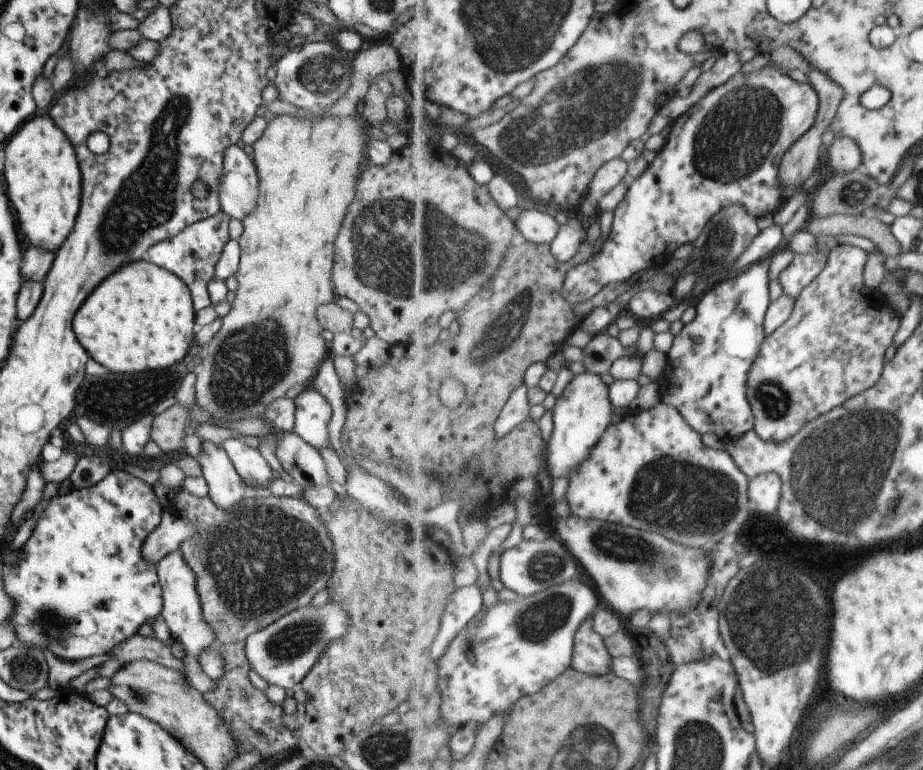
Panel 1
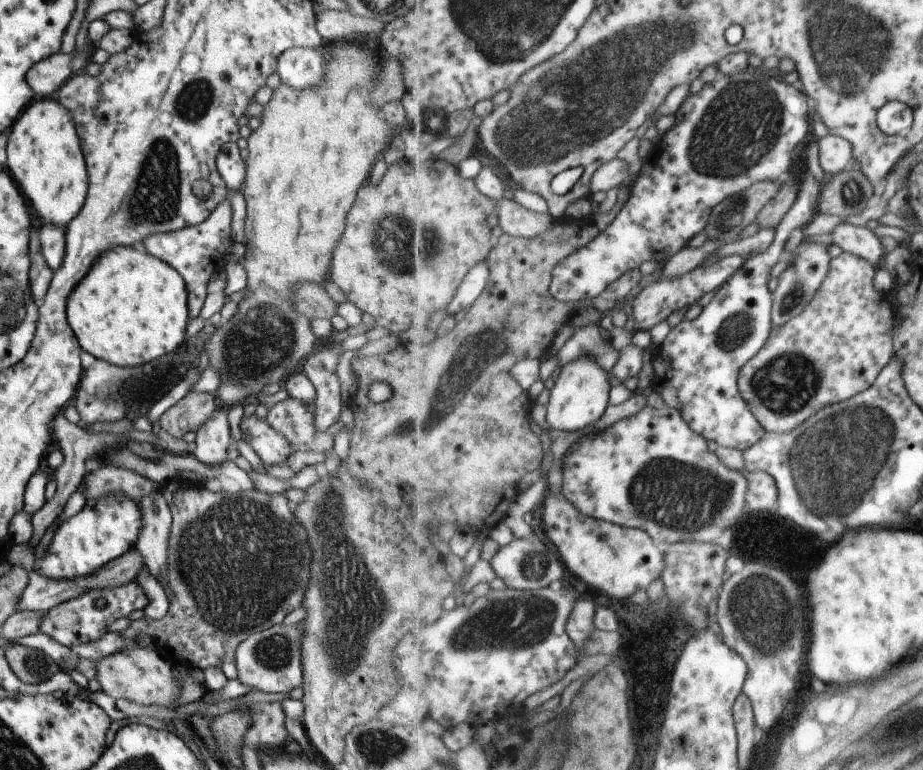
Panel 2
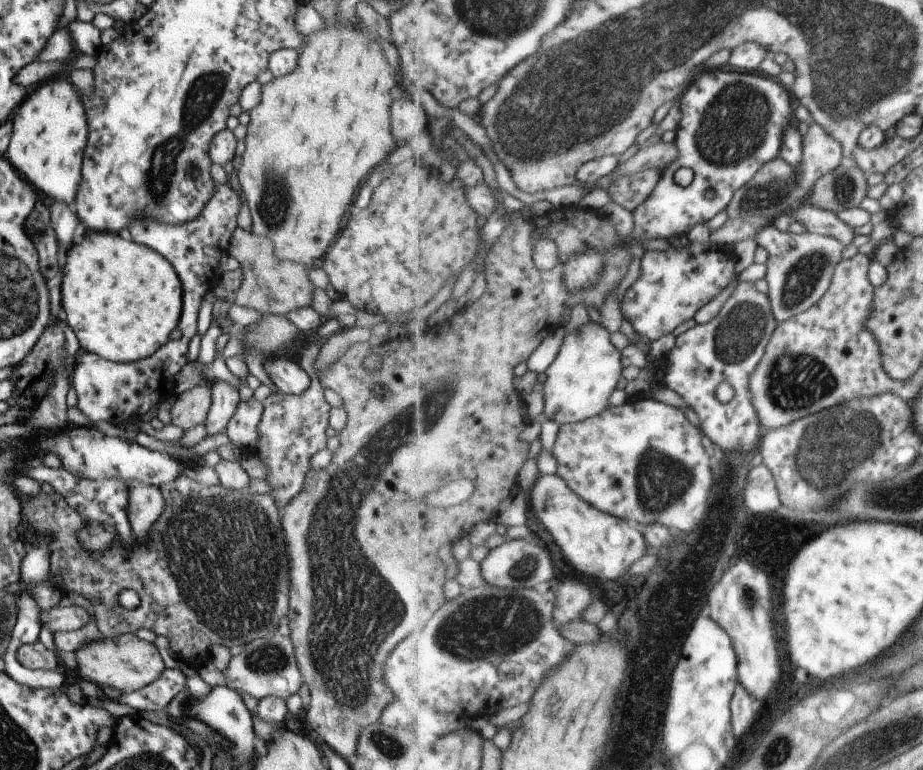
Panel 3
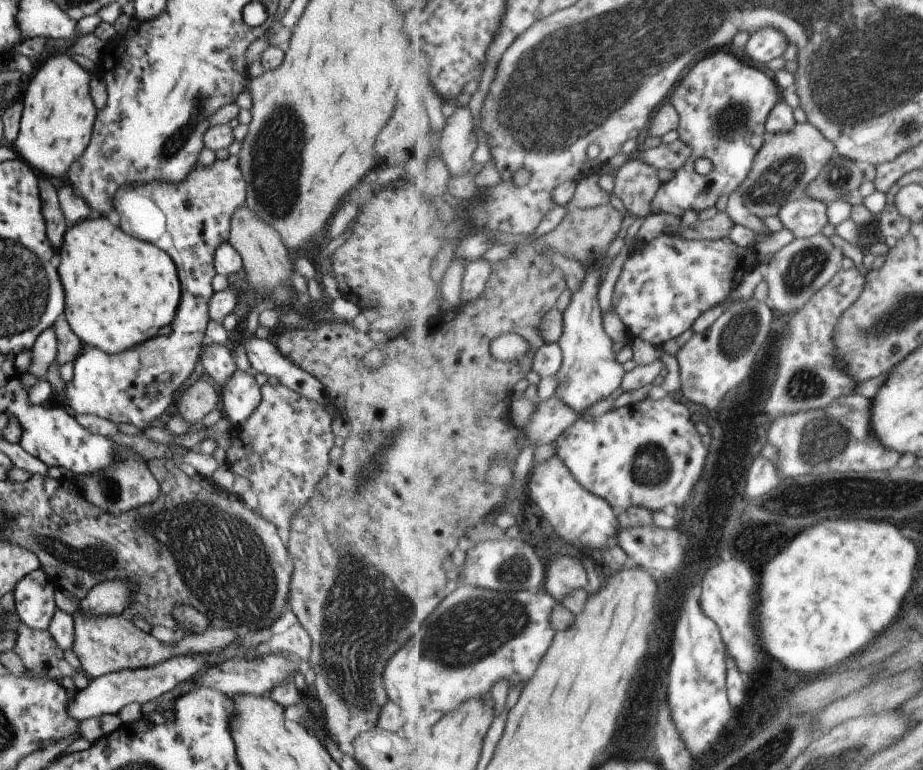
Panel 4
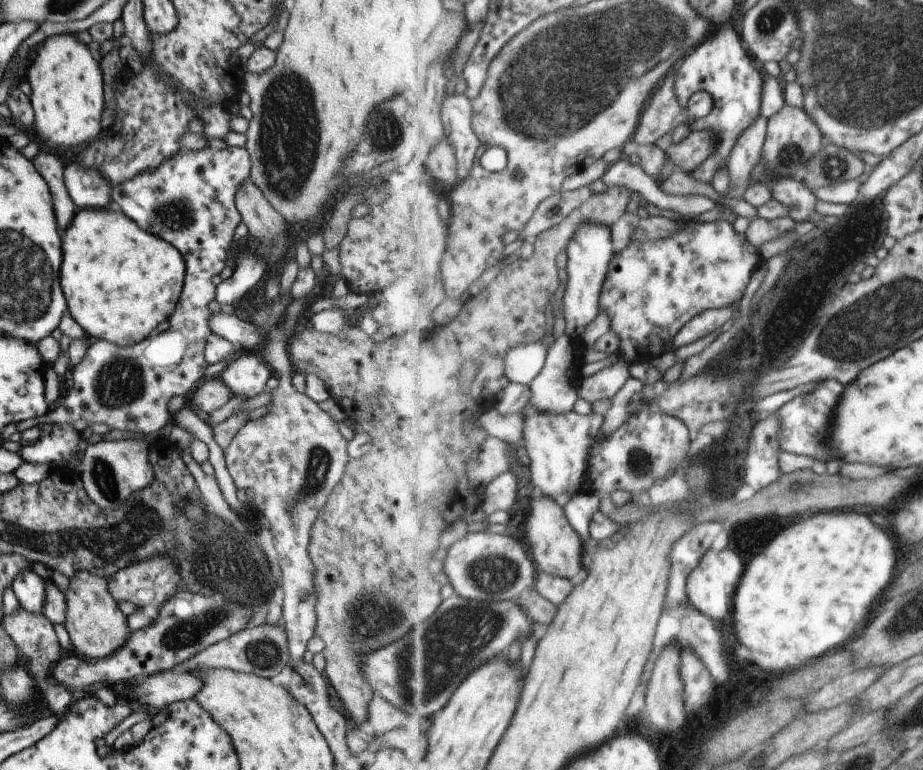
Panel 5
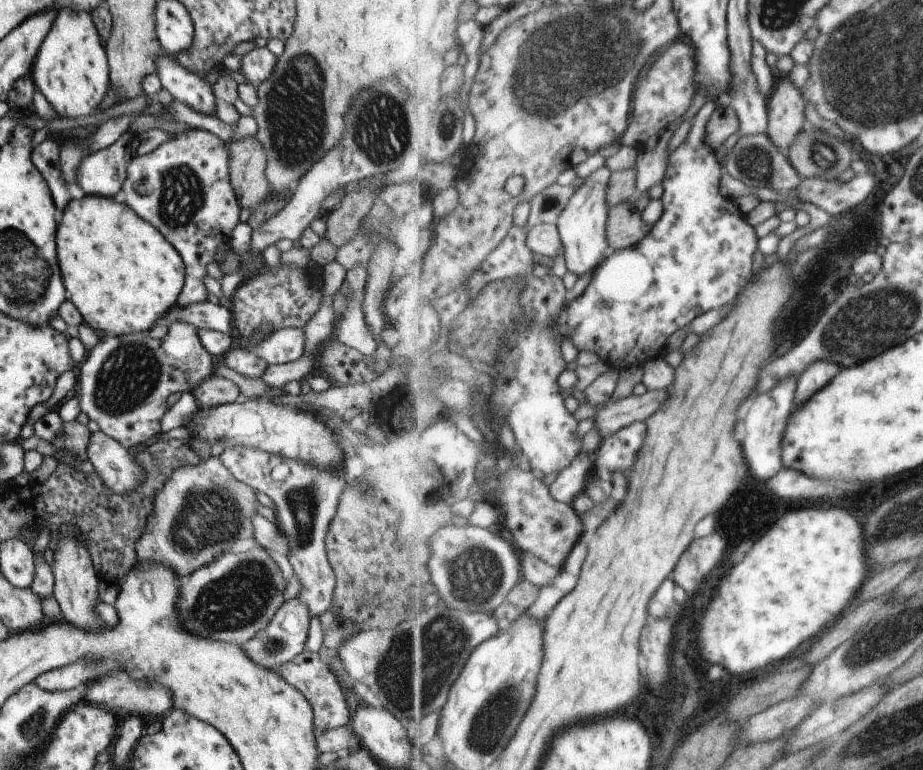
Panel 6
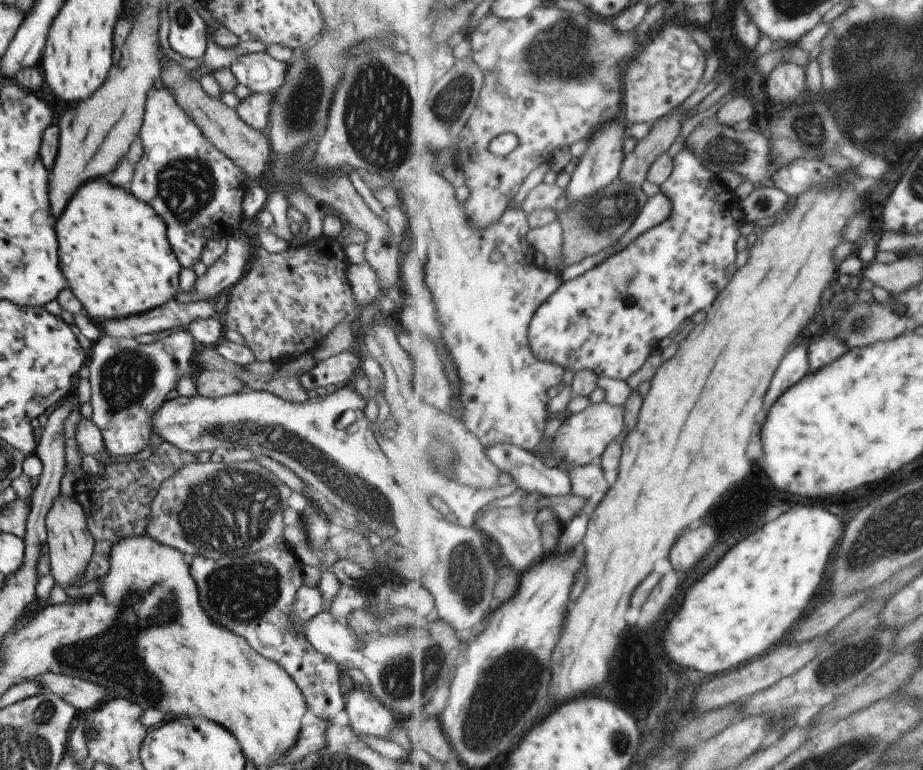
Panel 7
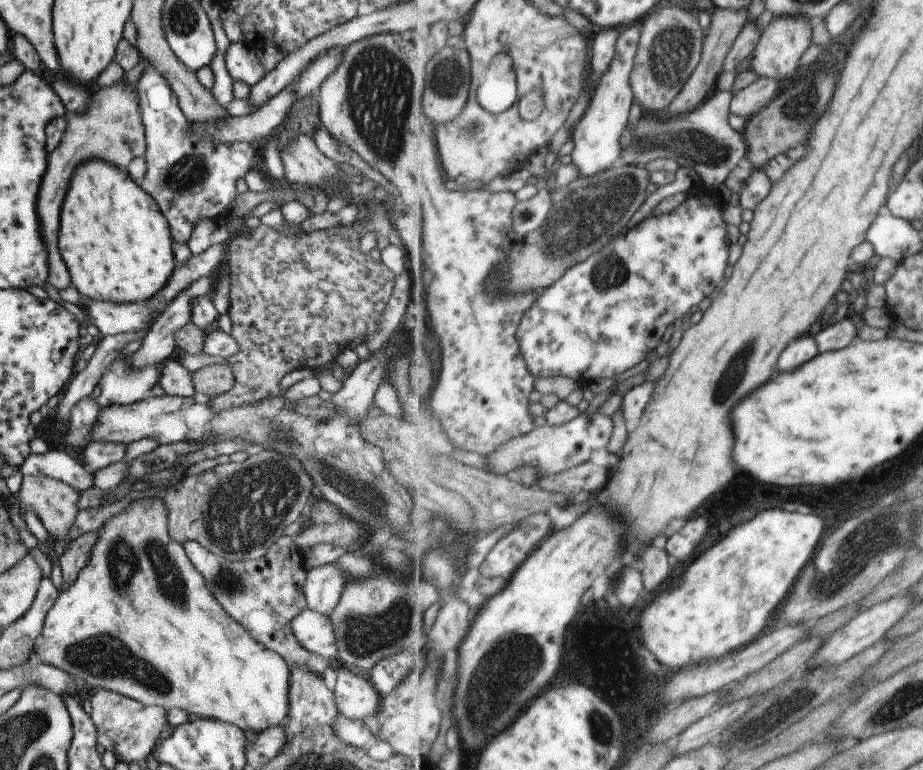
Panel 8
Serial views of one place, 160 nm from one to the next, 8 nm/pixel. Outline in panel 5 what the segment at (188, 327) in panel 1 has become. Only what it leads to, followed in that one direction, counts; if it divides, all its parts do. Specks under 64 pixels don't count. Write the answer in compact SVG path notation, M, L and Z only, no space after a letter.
M79 210L61 238L61 270L58 278L66 300L66 310L84 330L89 340L127 346L146 339L151 330L167 319L182 291L184 262L179 251L162 238L145 234L129 218L115 210Z

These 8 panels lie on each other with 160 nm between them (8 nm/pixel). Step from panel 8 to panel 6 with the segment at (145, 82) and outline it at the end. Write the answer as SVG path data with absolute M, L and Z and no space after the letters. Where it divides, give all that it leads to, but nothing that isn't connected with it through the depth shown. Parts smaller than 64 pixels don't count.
M191 128L172 135L167 142L163 142L149 154L131 157L125 166L125 174L127 176L121 192L125 196L123 202L127 204L127 208L131 206L131 210L139 218L145 218L182 258L184 283L176 298L177 307L205 301L208 293L202 281L206 274L205 266L213 261L217 246L230 240L232 231L240 223L240 206L230 186L229 152L217 136L204 129Z

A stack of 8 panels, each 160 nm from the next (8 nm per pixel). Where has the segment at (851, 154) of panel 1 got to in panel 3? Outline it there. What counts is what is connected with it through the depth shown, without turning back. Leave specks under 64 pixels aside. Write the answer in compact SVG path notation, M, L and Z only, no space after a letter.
M812 121L803 138L802 163L794 167L779 156L769 164L763 165L760 172L733 195L731 204L727 208L729 218L742 221L747 216L755 215L767 218L767 221L771 223L787 210L797 208L809 196L809 192L814 189L815 183L820 178L833 172L846 161L842 144L819 123Z

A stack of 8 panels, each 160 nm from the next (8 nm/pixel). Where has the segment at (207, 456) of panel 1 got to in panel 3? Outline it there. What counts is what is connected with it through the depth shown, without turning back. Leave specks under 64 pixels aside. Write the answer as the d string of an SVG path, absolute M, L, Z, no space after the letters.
M210 378L210 407L203 424L211 435L223 432L238 403L238 390L227 382Z

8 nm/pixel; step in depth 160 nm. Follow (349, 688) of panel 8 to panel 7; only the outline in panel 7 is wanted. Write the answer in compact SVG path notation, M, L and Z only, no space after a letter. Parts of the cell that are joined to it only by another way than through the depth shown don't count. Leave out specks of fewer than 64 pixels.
M353 685L343 696L347 726L357 736L385 739L389 730L396 727L395 716L365 685Z

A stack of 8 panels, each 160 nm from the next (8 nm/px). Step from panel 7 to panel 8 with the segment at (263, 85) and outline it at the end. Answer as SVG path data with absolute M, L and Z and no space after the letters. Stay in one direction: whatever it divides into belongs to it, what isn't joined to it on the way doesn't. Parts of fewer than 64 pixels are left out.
M243 42L230 43L224 52L224 67L233 81L244 82L252 87L265 74L257 60L257 52L247 47Z

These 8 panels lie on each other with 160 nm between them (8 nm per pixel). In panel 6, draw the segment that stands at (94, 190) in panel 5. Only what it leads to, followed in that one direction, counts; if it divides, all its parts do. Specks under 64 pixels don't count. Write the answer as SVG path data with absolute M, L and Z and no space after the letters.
M132 132L121 134L113 144L87 156L79 170L79 184L97 196L115 196L125 180L125 166L131 159L128 150Z

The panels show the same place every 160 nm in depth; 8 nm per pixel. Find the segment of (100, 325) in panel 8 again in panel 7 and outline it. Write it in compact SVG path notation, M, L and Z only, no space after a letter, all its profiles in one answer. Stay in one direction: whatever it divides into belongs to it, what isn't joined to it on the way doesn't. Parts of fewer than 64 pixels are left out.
M169 299L167 302L146 310L141 314L122 316L119 318L105 319L100 322L105 330L105 334L112 337L131 337L141 336L141 334L155 334L167 329L187 329L188 324L195 319L212 319L221 320L218 308L215 302L197 301L194 303L178 303L175 299Z

